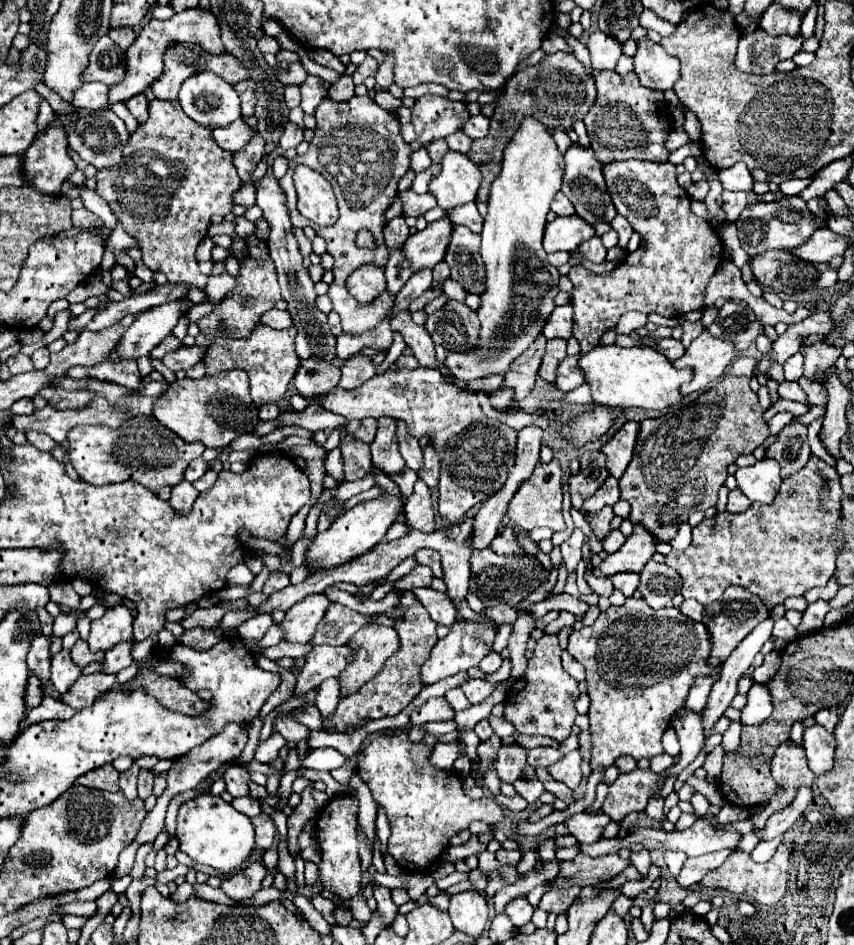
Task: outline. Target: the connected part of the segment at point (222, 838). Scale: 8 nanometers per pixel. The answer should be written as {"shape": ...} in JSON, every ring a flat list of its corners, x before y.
{"shape":[[203,794,191,802,185,802,177,814,179,850,189,854,197,864,215,868,221,874,233,874,249,860,255,848,255,832,251,820,227,804,221,796]]}

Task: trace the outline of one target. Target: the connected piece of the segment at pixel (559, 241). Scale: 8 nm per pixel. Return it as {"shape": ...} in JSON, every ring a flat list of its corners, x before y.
{"shape":[[573,214,567,218,555,218,545,226,543,248,547,254,559,252,559,250,571,252,591,236,595,236,595,230,581,216]]}

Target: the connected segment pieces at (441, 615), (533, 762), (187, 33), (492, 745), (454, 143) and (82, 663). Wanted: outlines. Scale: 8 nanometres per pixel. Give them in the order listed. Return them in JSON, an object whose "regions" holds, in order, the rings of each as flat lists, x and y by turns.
{"regions":[[[417,588,415,596,427,608,427,612,435,624,451,626,455,622,457,612,455,612,455,606,445,592,435,592,431,588]],[[543,746,543,748,533,748,529,750,529,758,527,758,527,764,529,766,541,766,541,768,547,768,551,766,553,762,557,762,563,754,557,750,557,748,551,748,551,746]],[[189,8,183,10,169,20,151,20,147,26,143,26,141,34,137,36,135,44,127,50,127,74,121,84,111,86,109,92,109,104,115,102,127,102,131,96,141,94,145,88,149,88,157,76,163,72,163,54,169,46,175,44,197,44,207,48,209,54,223,54,223,42,221,42,221,32,219,32,219,22,209,10,203,8]],[[493,734,489,740,485,740,485,742,479,744,477,754,479,754,479,758,481,758,481,770,483,770,483,772,487,772,489,764,495,762,495,754,497,754,499,746,501,746,501,738,495,736,495,734]],[[461,130,455,132,455,134,449,134,445,140,447,140,447,144,449,144,451,150,461,152,461,154,467,154,469,148,471,148,471,142,473,142,473,140,471,140,467,134,463,134]],[[79,640,73,648,71,648,71,658,75,664,79,664,79,668,85,668,91,662,101,662,105,656,105,652,91,652,89,644,85,640]]]}

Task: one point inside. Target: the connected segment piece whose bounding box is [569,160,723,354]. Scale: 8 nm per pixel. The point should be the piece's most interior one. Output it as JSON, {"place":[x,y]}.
{"place":[679,252]}

